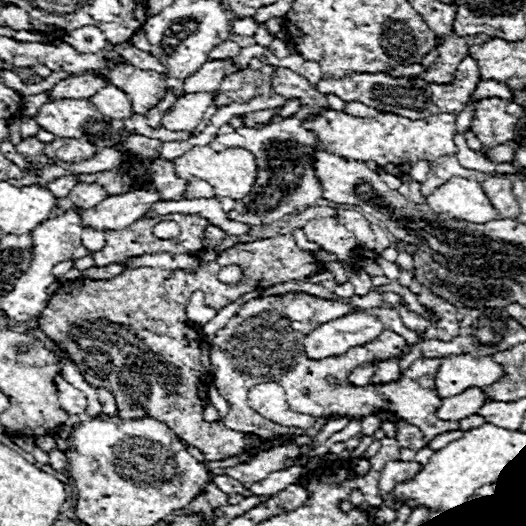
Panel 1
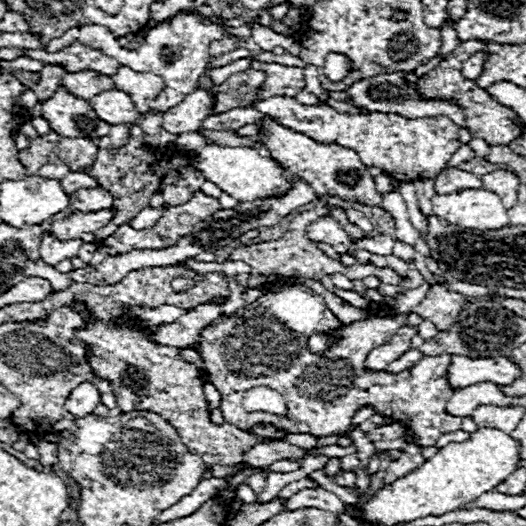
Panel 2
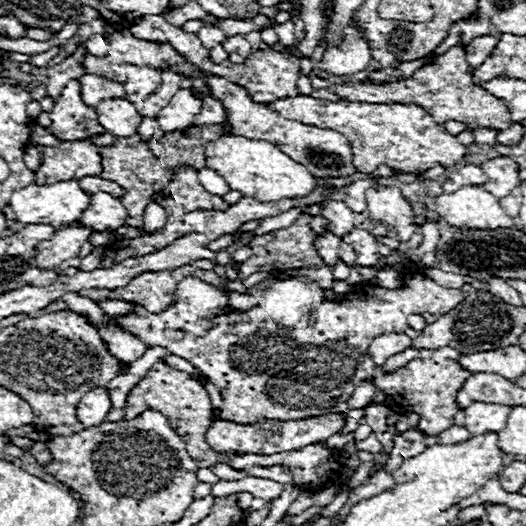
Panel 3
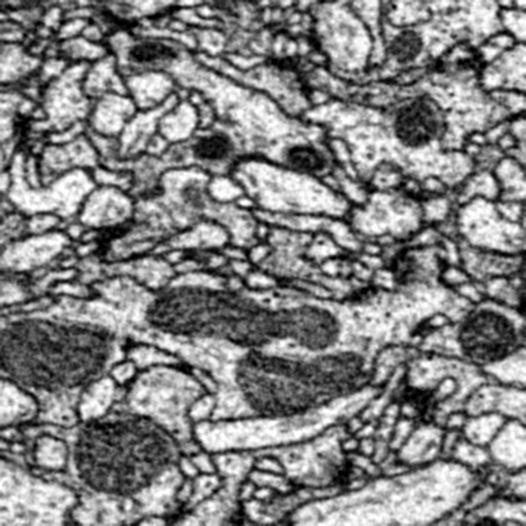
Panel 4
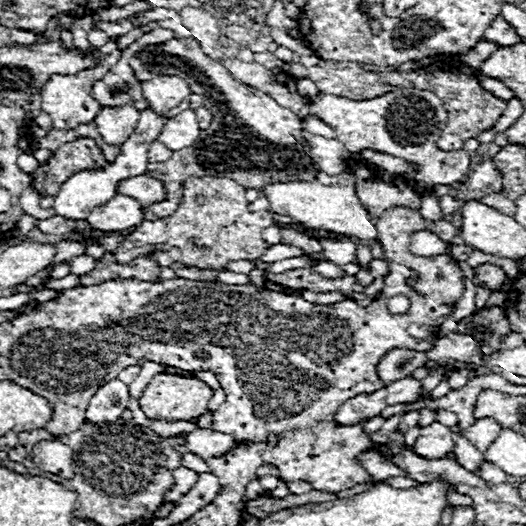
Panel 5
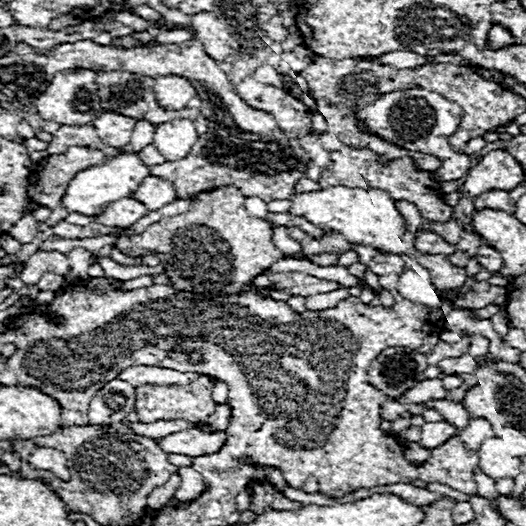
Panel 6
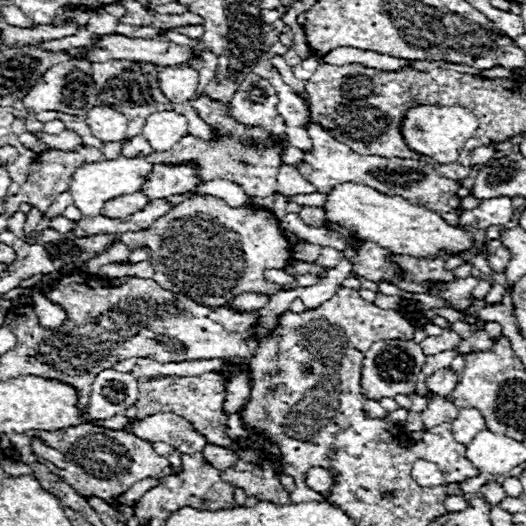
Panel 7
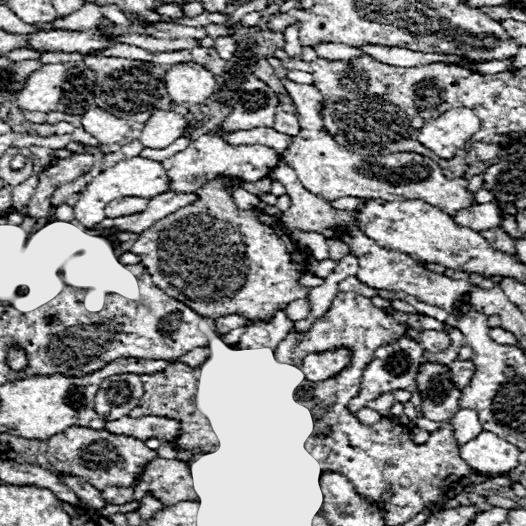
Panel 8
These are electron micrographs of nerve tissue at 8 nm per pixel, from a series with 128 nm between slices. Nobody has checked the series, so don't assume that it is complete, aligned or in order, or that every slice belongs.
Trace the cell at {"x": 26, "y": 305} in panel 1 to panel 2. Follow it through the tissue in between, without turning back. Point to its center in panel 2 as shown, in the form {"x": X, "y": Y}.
{"x": 53, "y": 251}

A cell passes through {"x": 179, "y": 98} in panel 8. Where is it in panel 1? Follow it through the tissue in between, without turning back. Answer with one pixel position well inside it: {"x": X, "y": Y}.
{"x": 145, "y": 89}

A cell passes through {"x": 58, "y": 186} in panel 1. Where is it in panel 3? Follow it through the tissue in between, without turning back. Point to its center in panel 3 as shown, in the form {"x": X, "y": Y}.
{"x": 90, "y": 184}

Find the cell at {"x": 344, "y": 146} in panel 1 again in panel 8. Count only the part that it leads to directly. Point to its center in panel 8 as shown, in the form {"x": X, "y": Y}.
{"x": 444, "y": 135}

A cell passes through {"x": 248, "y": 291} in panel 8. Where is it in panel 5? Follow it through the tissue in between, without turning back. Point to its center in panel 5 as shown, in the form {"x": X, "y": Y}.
{"x": 213, "y": 225}

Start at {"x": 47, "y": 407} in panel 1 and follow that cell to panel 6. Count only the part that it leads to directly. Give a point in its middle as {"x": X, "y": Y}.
{"x": 301, "y": 398}

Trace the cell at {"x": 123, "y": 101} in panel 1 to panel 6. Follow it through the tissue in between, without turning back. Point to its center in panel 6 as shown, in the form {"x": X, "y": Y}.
{"x": 116, "y": 131}

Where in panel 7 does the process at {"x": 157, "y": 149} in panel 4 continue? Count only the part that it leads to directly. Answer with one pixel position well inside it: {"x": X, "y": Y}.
{"x": 139, "y": 147}

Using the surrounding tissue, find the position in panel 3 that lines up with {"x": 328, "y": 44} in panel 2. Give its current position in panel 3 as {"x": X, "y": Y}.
{"x": 323, "y": 37}

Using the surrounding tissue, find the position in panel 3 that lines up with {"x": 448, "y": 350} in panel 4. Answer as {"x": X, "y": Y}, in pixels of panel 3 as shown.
{"x": 443, "y": 343}

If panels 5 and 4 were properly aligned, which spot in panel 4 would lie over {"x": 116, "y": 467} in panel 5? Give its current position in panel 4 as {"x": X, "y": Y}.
{"x": 110, "y": 462}

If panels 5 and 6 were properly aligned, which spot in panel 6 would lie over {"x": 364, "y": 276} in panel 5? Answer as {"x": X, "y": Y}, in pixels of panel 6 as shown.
{"x": 363, "y": 279}

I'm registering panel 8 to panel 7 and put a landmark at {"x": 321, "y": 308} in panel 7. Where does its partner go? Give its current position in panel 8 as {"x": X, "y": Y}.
{"x": 321, "y": 308}

